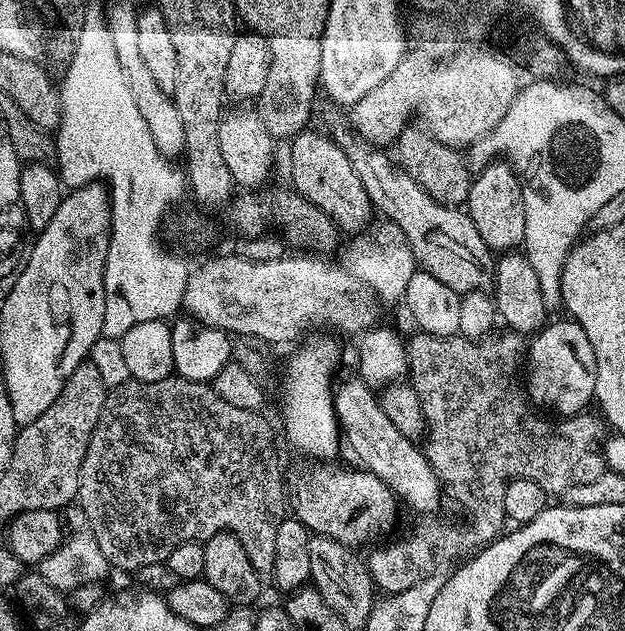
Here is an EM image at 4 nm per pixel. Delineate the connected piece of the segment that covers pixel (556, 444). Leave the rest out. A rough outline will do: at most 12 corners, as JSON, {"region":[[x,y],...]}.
{"region":[[414,332],[423,452],[465,525],[367,564],[407,591],[497,540],[503,491],[606,476],[600,416],[540,417],[527,341]]}

